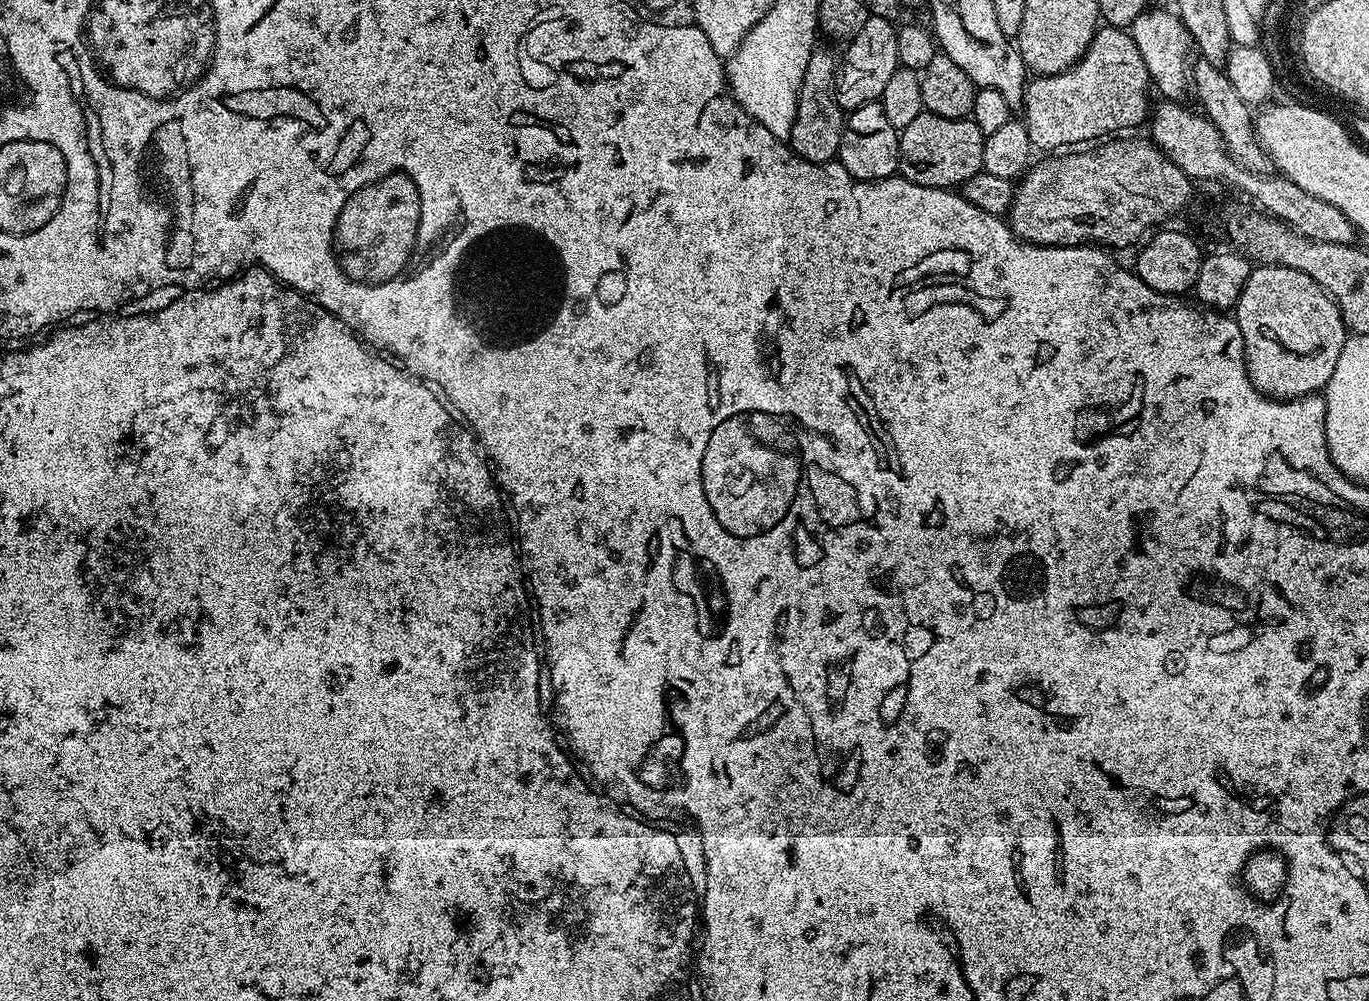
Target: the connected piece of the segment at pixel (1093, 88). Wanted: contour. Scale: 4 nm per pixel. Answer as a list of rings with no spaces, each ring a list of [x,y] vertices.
[[[1101,26],[1097,28],[1096,34],[1090,46],[1086,50],[1086,54],[1074,65],[1070,70],[1066,70],[1062,74],[1054,74],[1053,76],[1036,76],[1035,78],[1029,79],[1028,89],[1024,91],[1024,106],[1022,109],[1022,119],[1026,130],[1030,134],[1030,142],[1032,143],[1033,149],[1039,150],[1040,148],[1044,151],[1044,154],[1052,154],[1057,150],[1068,150],[1073,146],[1084,146],[1087,140],[1099,141],[1101,138],[1107,137],[1109,134],[1116,134],[1119,128],[1132,128],[1135,124],[1140,124],[1149,119],[1150,116],[1150,104],[1148,108],[1148,88],[1150,90],[1150,79],[1147,72],[1147,66],[1143,62],[1143,58],[1139,53],[1138,46],[1135,45],[1135,40],[1131,34],[1127,31],[1119,28],[1113,28],[1111,26]]]

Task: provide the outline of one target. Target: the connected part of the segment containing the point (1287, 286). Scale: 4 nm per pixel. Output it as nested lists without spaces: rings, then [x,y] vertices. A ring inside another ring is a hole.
[[[1281,264],[1253,267],[1250,278],[1246,278],[1246,286],[1242,286],[1234,318],[1238,322],[1238,330],[1242,330],[1248,377],[1261,394],[1274,400],[1296,400],[1299,396],[1323,393],[1330,382],[1330,374],[1334,374],[1334,366],[1338,366],[1338,354],[1342,354],[1342,346],[1350,335],[1331,294],[1322,290],[1310,274],[1290,270]]]

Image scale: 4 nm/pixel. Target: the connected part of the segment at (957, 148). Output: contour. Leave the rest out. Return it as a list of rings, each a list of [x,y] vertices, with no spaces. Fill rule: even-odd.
[[[923,111],[914,118],[914,122],[910,122],[910,126],[899,129],[899,134],[899,175],[918,186],[956,190],[974,178],[974,174],[984,171],[982,150],[985,135],[970,118],[942,118]]]

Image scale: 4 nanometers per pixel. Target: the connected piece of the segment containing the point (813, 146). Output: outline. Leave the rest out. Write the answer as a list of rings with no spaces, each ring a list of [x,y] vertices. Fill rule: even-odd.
[[[823,48],[812,52],[804,71],[799,92],[798,110],[788,142],[793,152],[815,164],[831,163],[838,155],[841,134],[844,132],[845,115],[835,100],[835,78],[838,71],[836,58]]]

